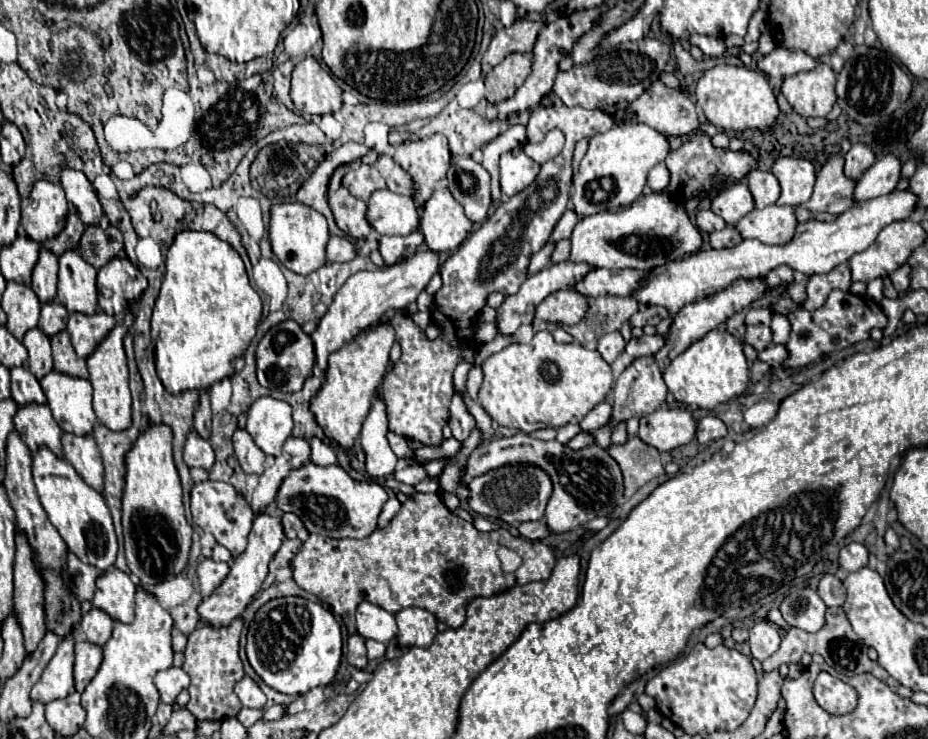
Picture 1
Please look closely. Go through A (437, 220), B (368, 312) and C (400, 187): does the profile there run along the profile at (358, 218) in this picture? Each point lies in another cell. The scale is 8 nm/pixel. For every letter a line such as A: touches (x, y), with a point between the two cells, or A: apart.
A: apart
B: apart
C: apart

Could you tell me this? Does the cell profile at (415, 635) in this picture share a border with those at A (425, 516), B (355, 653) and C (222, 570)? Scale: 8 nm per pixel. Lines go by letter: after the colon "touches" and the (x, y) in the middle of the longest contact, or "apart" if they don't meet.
A: touches (420, 608)
B: apart
C: apart

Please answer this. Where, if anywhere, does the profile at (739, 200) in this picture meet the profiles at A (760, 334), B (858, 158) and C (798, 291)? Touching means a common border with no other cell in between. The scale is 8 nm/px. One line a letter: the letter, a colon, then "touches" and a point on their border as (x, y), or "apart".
A: apart
B: apart
C: apart

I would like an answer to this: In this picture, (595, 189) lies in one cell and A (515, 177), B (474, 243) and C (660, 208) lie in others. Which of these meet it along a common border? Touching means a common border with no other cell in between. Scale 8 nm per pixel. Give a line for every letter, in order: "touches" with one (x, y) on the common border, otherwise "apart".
A: apart
B: touches (570, 189)
C: touches (613, 209)

